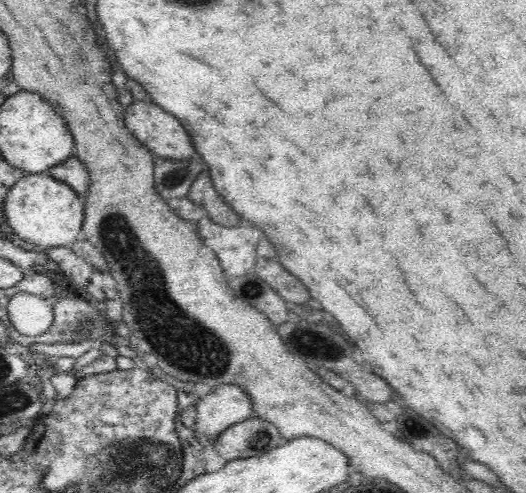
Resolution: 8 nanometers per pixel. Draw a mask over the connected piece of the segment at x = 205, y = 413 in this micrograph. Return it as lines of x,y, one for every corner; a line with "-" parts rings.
233,384
213,388
196,403
195,436
206,446
213,446
221,432
228,427
253,417
249,396

